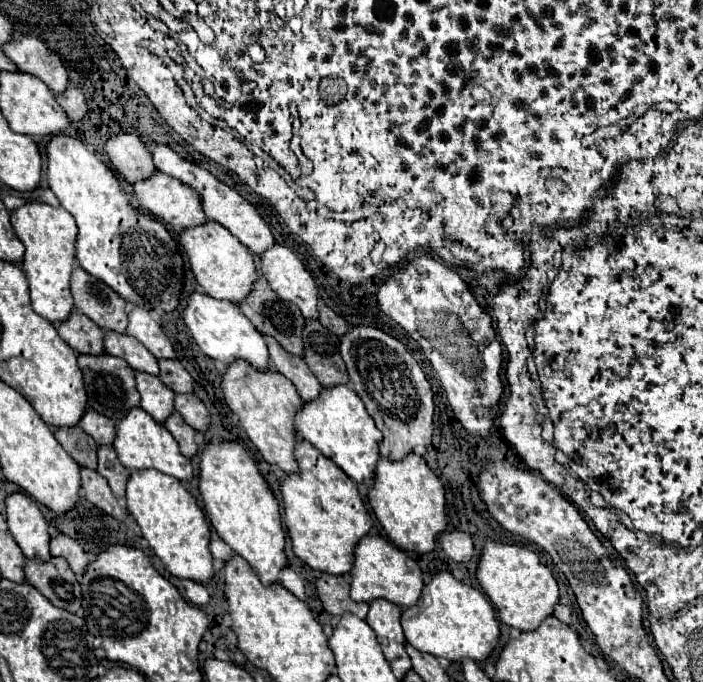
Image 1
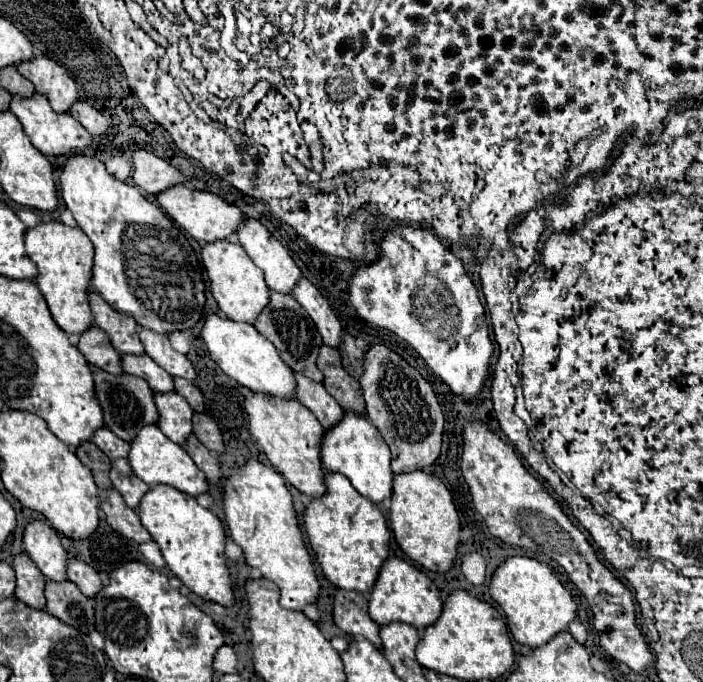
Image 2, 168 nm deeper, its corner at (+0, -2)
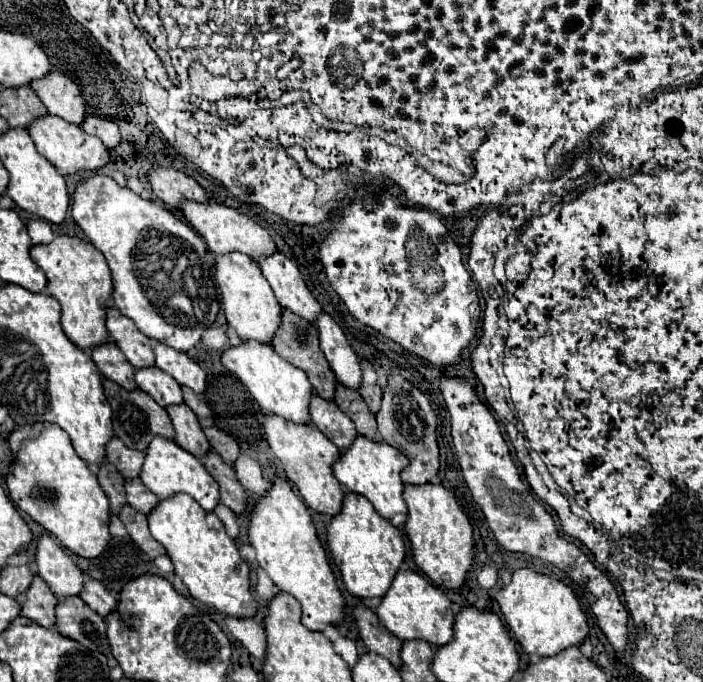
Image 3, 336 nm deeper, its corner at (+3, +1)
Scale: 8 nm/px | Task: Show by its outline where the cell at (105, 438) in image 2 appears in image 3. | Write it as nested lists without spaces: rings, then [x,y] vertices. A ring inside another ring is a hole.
[[[112,438],[108,442],[108,454],[106,454],[106,460],[110,464],[114,464],[118,468],[118,472],[126,478],[126,480],[132,480],[132,478],[138,478],[140,476],[140,470],[142,470],[142,464],[144,464],[144,456],[142,452],[138,450],[130,450],[122,444],[122,440]]]

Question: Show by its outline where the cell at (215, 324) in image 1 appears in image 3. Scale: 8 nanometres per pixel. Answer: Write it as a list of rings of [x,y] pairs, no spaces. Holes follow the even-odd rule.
[[[242,342],[238,348],[230,348],[222,354],[222,364],[240,378],[240,382],[248,388],[248,392],[252,394],[252,398],[260,404],[260,408],[266,414],[278,414],[284,420],[290,420],[294,424],[308,424],[312,422],[310,412],[308,412],[308,404],[310,398],[314,396],[314,388],[308,380],[308,376],[288,364],[284,358],[280,358],[272,346],[266,344],[258,344],[258,342]]]

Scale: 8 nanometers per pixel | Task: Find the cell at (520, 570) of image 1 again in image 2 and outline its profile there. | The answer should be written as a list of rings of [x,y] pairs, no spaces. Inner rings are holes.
[[[507,557],[493,573],[489,581],[489,595],[503,609],[507,627],[515,641],[529,647],[547,643],[555,633],[565,631],[567,623],[575,619],[573,595],[561,585],[553,571],[531,557]]]

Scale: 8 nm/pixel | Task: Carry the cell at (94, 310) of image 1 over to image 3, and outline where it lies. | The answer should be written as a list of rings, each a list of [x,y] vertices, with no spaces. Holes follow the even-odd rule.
[[[110,308],[106,326],[108,326],[112,342],[126,354],[128,362],[134,368],[154,366],[152,340],[146,334],[142,334],[130,318],[122,316],[116,308]]]

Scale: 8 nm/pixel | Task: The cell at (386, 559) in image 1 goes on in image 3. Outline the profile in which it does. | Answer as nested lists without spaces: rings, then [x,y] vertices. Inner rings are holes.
[[[400,570],[382,598],[382,604],[378,606],[376,614],[380,622],[400,640],[426,640],[434,648],[440,648],[442,644],[448,644],[452,640],[452,628],[454,628],[454,614],[446,614],[446,610],[452,606],[448,596],[428,582],[424,576],[416,572]]]

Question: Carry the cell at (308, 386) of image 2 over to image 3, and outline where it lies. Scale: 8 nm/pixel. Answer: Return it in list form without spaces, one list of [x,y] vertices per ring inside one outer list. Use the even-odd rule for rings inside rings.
[[[312,396],[310,414],[314,426],[340,450],[346,450],[354,442],[358,434],[354,422],[334,402],[326,402],[320,396]]]

